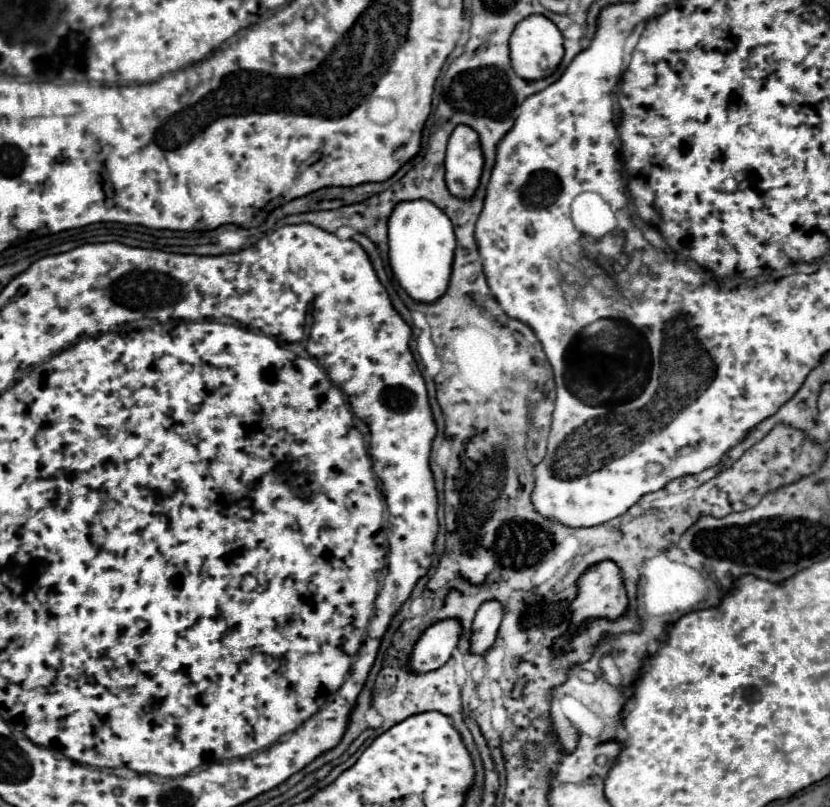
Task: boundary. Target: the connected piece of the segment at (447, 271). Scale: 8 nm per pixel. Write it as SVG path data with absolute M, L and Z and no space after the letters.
M403 201L389 217L389 265L405 293L417 303L435 303L449 287L455 235L449 217L431 201Z

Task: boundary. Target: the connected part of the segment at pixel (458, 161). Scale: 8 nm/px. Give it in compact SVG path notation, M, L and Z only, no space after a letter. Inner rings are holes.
M467 125L455 127L445 157L445 181L451 195L457 199L471 199L475 195L483 173L483 161L479 135Z

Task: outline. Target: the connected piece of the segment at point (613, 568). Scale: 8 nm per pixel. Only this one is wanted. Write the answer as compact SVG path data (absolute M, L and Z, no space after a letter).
M601 561L579 579L579 595L571 605L573 625L587 617L615 619L627 609L621 571L613 561Z

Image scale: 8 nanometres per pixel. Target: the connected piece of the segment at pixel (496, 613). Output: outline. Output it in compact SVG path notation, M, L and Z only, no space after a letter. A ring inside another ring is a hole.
M485 601L479 607L471 625L471 639L469 639L471 653L481 655L495 643L501 617L503 617L503 609L497 601Z

